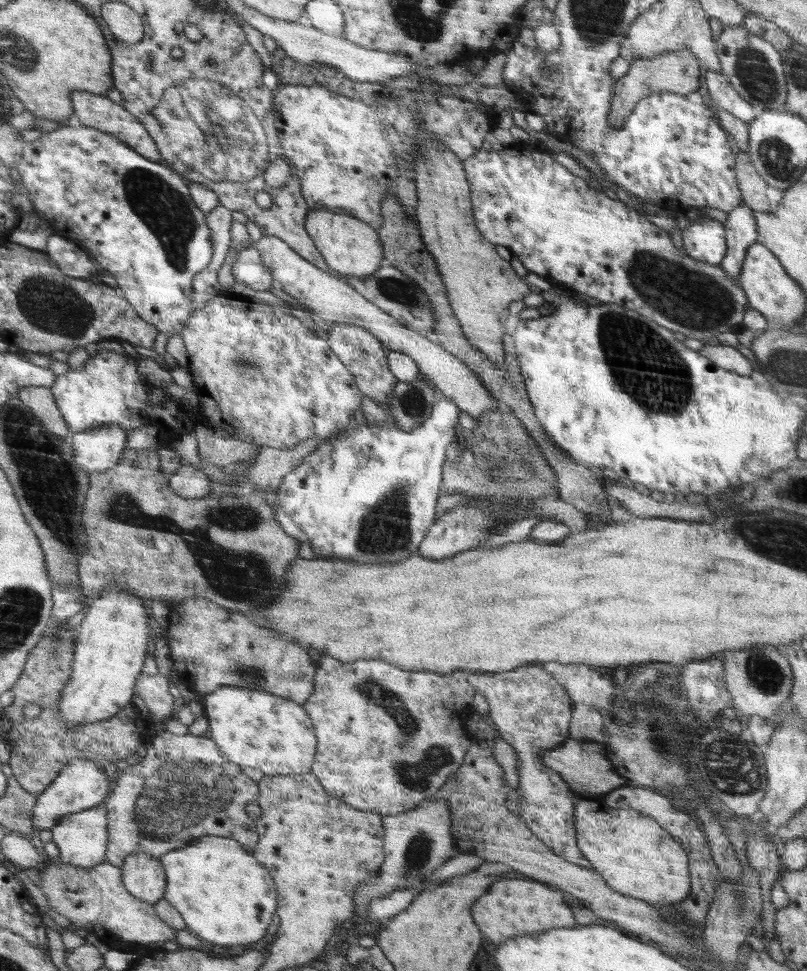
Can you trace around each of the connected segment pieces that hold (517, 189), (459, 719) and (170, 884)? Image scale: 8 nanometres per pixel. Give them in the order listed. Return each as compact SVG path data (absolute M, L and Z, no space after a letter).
M505 148L498 151L481 149L475 156L464 161L463 166L466 168L467 181L470 183L475 225L488 242L508 247L513 256L517 256L529 272L543 276L555 286L566 286L574 294L584 294L584 296L594 298L594 300L598 300L601 304L608 302L623 305L624 308L634 310L642 316L657 322L660 326L666 327L668 330L680 332L680 334L684 334L686 337L696 338L696 340L708 340L712 336L722 334L722 332L736 333L742 328L743 316L750 305L750 300L748 300L744 293L743 287L739 286L739 282L736 282L735 278L730 278L722 266L714 266L703 260L690 258L686 253L680 254L680 251L674 247L673 241L670 240L670 236L664 232L664 229L654 226L636 208L632 210L632 206L627 207L623 202L610 199L604 193L593 189L591 183L572 174L562 164L556 162L550 154L536 152L536 150L513 148Z
M324 656L320 660L320 669L314 676L314 692L308 697L303 704L304 710L308 714L312 714L311 718L316 718L314 728L316 728L316 736L318 738L317 753L315 754L315 764L311 767L311 772L318 778L323 785L323 789L329 795L342 799L352 807L358 810L369 810L379 812L384 817L388 815L400 814L401 812L416 808L422 801L436 796L440 790L440 786L446 780L434 780L436 772L448 764L448 776L452 772L458 772L458 768L463 765L463 758L467 754L468 748L472 745L470 734L464 730L464 717L470 714L468 704L473 702L472 696L477 693L476 687L467 681L464 670L456 670L450 674L438 674L430 670L416 670L412 672L404 672L388 662L382 660L360 660L360 662L352 662L352 664L342 664L330 656Z
M203 837L160 857L167 875L165 899L183 915L201 940L220 946L258 942L276 912L276 885L270 872L244 844L226 837Z

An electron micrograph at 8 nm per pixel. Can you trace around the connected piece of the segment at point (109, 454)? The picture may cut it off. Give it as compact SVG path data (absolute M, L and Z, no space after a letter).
M108 424L69 435L76 466L88 475L108 470L123 454L126 433L119 424Z

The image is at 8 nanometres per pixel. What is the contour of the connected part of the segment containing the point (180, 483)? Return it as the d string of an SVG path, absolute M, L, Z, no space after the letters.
M182 465L169 480L171 490L182 498L200 499L210 493L210 477L192 465Z

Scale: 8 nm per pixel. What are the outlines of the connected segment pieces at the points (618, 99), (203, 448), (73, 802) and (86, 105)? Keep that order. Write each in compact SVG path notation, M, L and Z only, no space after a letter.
M685 49L669 51L654 59L632 60L627 74L616 82L616 93L611 98L611 110L607 124L614 130L622 128L627 118L634 112L638 102L652 94L667 91L687 95L696 92L696 88L700 86L700 70L696 68L696 58L694 54Z
M206 424L196 427L196 436L199 458L221 468L232 463L244 466L261 450L253 443L230 437Z
M86 758L72 760L66 768L55 778L53 784L37 795L36 804L33 806L33 828L51 830L67 814L76 814L103 804L110 795L115 779L108 779L105 770L98 767L95 762Z
M84 90L72 93L71 102L74 104L74 116L84 126L90 126L96 130L104 131L106 134L111 134L114 138L120 139L120 142L126 143L132 150L139 152L144 158L151 159L156 163L162 162L163 158L159 148L156 147L155 139L148 134L147 127L120 103L112 102L112 99L105 95L92 94L91 92L84 92Z

